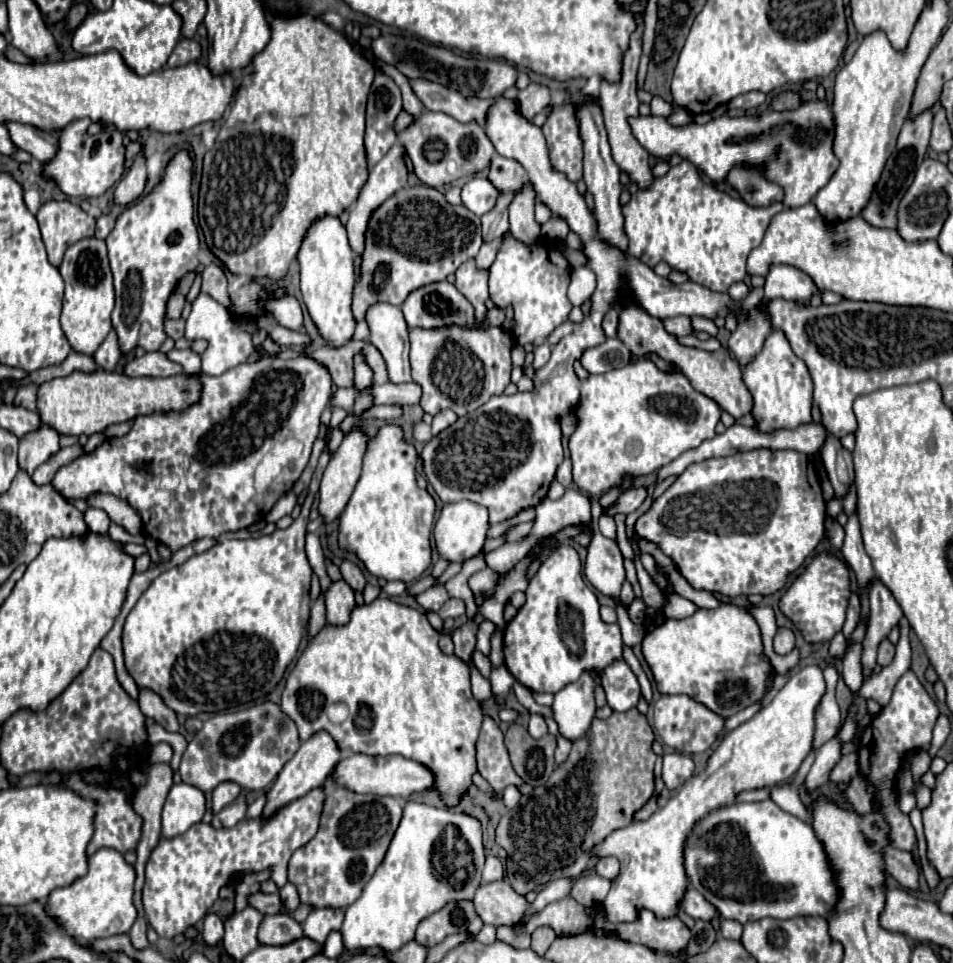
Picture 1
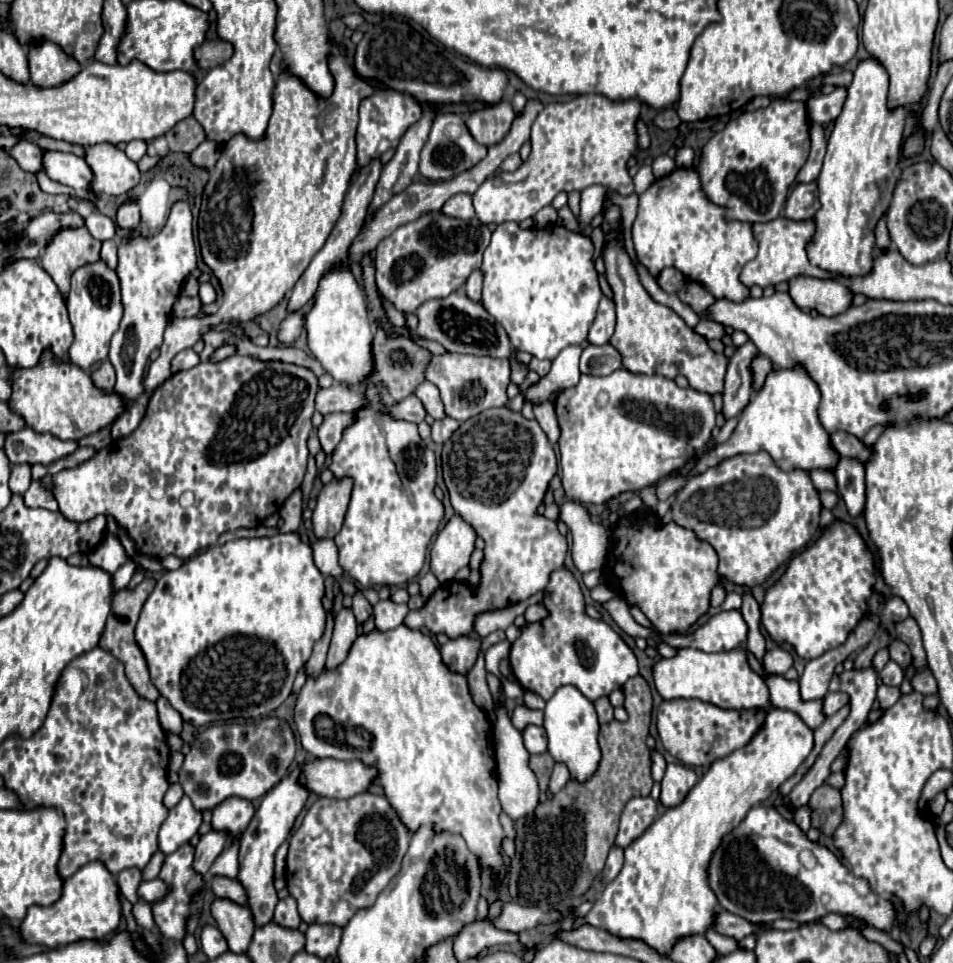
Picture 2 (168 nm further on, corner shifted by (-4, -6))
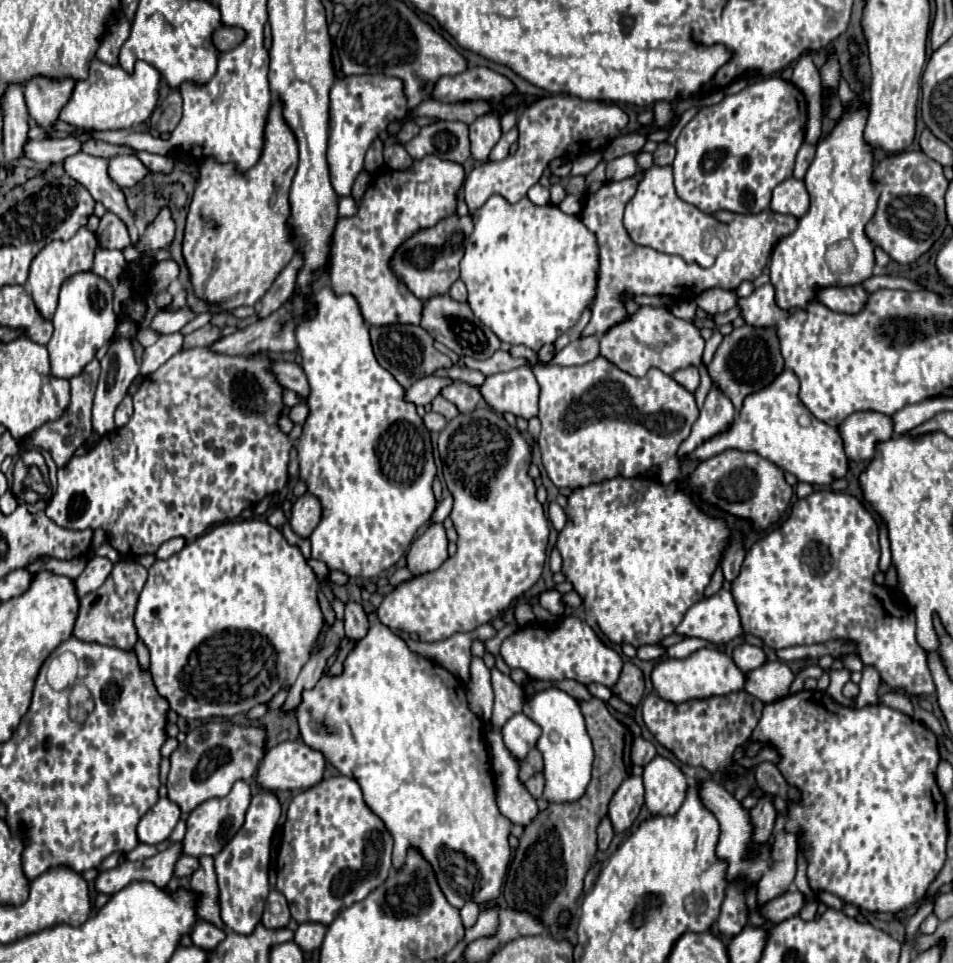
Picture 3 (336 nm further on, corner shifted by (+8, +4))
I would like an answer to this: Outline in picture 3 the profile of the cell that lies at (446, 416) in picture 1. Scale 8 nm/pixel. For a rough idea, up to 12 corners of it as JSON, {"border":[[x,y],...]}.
{"border":[[428,411],[422,419],[428,431],[442,431],[444,415]]}

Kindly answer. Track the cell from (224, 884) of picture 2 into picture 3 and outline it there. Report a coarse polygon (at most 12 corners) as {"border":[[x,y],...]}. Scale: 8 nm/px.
{"border":[[182,855],[176,877],[190,877],[196,871],[196,857]]}

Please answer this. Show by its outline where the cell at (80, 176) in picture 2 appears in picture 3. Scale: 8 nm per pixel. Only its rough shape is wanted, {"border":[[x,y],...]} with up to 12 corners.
{"border":[[78,151],[66,157],[64,173],[84,185],[108,211],[126,223],[136,245],[120,187],[104,159]]}

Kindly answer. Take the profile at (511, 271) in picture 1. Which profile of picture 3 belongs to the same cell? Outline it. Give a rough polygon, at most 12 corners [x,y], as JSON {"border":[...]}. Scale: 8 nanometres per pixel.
{"border":[[492,195],[460,263],[500,341],[554,343],[596,295],[594,233]]}

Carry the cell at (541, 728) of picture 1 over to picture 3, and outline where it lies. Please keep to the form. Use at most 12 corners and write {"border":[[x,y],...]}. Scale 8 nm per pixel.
{"border":[[524,713],[502,727],[504,745],[518,761],[536,745],[540,727]]}

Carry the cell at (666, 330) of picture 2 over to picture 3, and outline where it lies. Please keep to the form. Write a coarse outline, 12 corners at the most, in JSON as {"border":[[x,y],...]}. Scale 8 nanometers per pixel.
{"border":[[642,305],[600,337],[634,377],[700,367],[694,323]]}

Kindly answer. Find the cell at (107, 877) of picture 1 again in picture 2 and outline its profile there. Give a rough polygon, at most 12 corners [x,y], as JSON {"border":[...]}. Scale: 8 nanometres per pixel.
{"border":[[102,863],[80,867],[18,933],[58,947],[116,933],[118,885]]}

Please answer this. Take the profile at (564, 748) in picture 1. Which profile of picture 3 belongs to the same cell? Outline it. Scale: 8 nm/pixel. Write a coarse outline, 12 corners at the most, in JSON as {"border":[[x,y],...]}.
{"border":[[536,773],[526,781],[532,797],[544,791],[544,775]]}

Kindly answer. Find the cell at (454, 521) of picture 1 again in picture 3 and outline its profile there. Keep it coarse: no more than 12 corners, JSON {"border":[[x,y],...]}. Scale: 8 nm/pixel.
{"border":[[432,523],[410,547],[414,575],[436,571],[448,559],[444,523]]}

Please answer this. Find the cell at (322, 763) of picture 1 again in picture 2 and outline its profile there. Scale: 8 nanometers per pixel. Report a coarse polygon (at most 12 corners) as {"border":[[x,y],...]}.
{"border":[[296,771],[264,795],[240,839],[236,881],[256,927],[272,921],[274,855],[308,791]]}

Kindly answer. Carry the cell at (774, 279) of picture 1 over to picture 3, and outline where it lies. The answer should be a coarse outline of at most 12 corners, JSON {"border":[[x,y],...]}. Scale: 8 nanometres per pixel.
{"border":[[862,285],[820,287],[816,301],[838,313],[858,313]]}

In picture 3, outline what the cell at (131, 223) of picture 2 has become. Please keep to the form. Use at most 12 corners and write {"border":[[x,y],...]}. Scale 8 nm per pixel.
{"border":[[112,211],[100,219],[96,239],[106,249],[124,249],[130,237]]}

